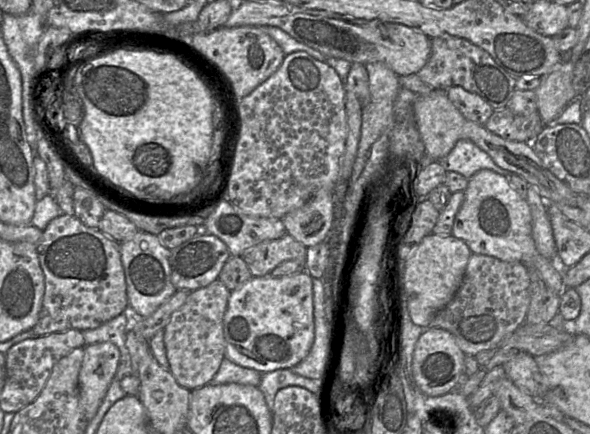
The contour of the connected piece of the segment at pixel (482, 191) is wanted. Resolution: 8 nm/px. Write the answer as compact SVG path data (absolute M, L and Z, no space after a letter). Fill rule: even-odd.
M481 169L469 179L464 194L453 224L454 237L463 240L472 253L535 267L546 286L558 294L568 288L564 283L566 266L559 258L557 263L538 252L532 236L532 217L527 200L519 195L504 175Z

